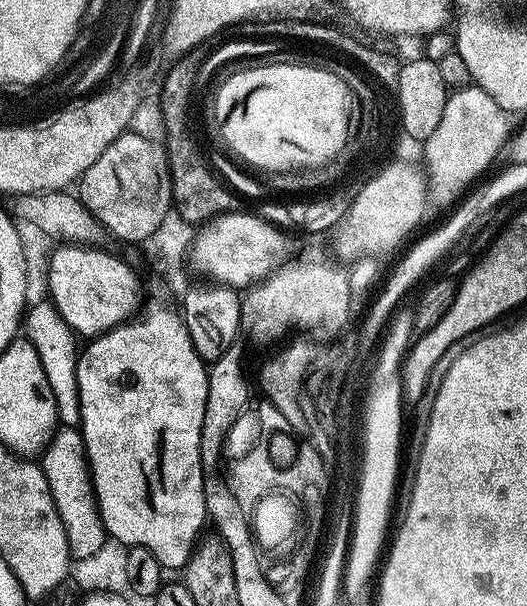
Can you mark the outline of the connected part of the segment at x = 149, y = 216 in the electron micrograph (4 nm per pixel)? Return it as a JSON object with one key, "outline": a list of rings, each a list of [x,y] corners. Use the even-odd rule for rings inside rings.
{"outline":[[[126,132],[120,134],[112,144],[87,168],[87,172],[79,179],[79,197],[82,204],[98,219],[101,225],[111,235],[122,238],[125,242],[141,242],[153,237],[156,229],[167,221],[171,214],[173,193],[169,179],[169,159],[164,145],[152,142],[141,134]]]}

